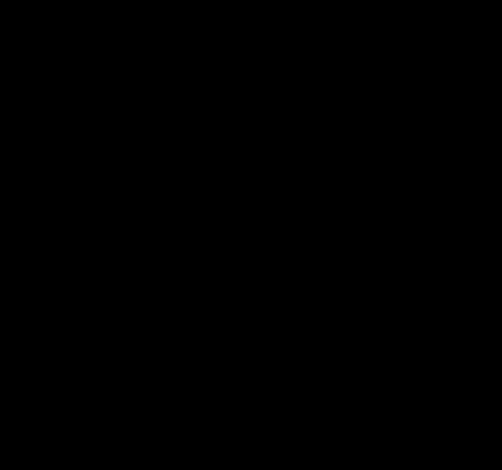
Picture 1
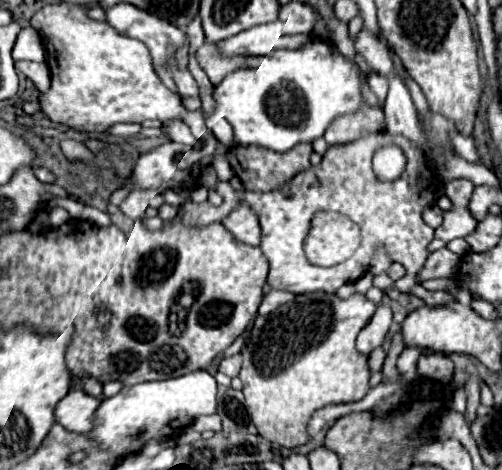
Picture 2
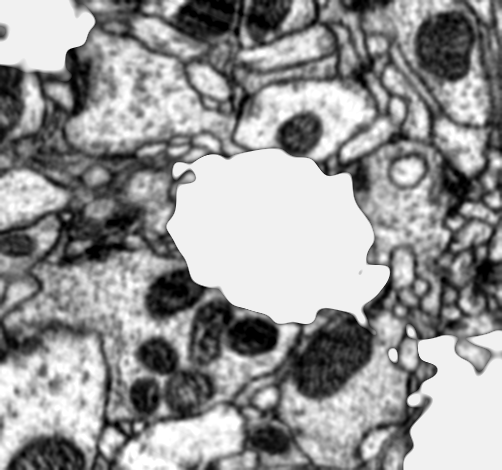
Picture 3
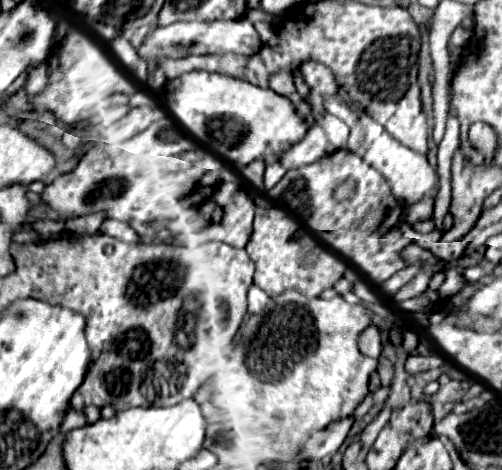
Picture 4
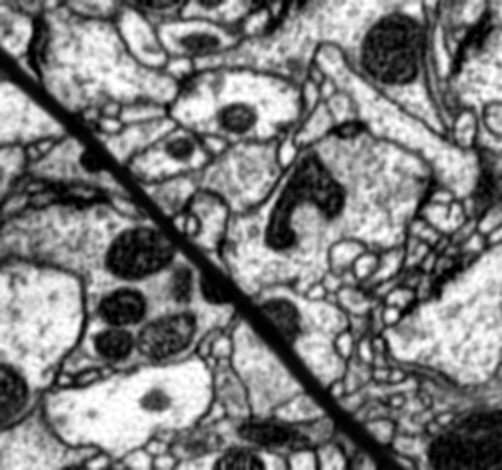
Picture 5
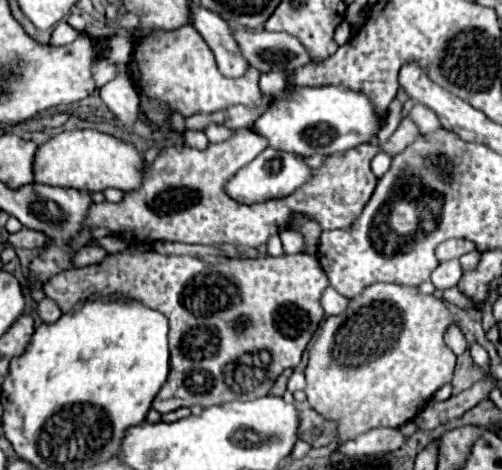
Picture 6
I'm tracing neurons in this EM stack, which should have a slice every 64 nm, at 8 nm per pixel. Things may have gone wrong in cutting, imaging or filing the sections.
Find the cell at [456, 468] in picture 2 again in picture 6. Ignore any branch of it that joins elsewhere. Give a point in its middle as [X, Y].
[492, 463]

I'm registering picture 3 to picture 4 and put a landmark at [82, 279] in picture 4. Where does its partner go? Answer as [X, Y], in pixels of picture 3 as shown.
[102, 293]

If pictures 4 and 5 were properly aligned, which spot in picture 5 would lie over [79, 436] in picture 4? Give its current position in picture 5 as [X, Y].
[72, 395]

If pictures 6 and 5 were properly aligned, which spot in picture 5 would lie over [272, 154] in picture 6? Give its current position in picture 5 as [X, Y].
[186, 133]

